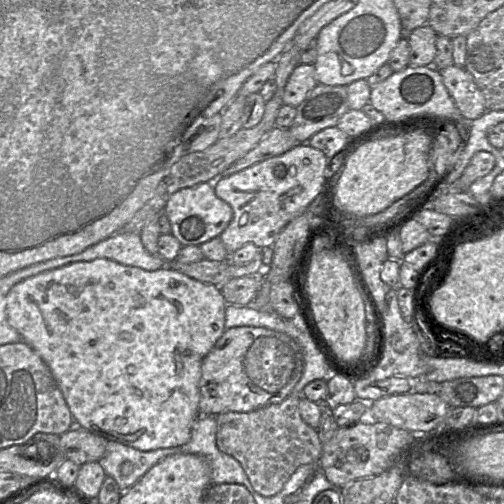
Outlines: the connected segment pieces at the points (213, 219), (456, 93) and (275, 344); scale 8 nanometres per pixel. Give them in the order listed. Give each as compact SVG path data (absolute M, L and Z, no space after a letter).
M200 183L177 191L168 200L163 213L170 221L172 234L183 246L201 246L219 237L233 218L231 206L216 196L214 183Z
M455 65L439 71L462 118L479 118L486 111L486 101L472 75L464 67Z
M265 327L226 330L204 358L199 384L201 416L251 412L288 397L304 370L303 349L285 334Z

